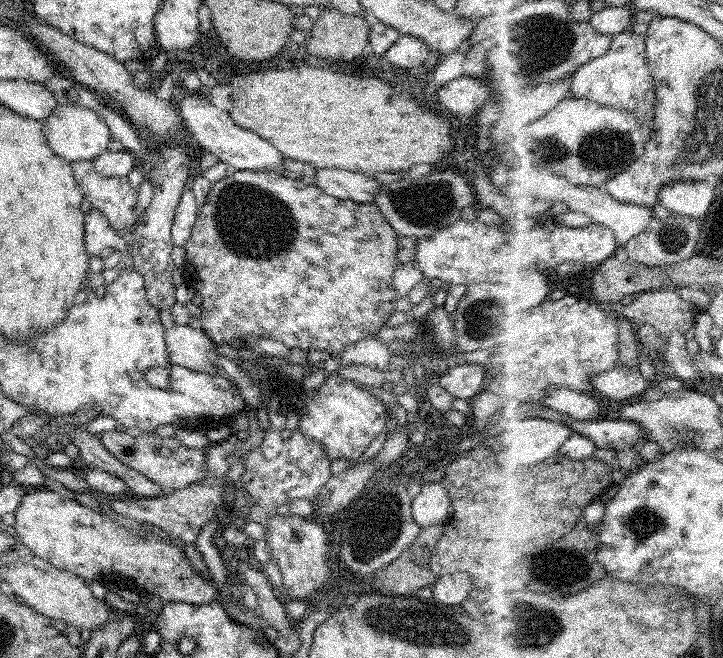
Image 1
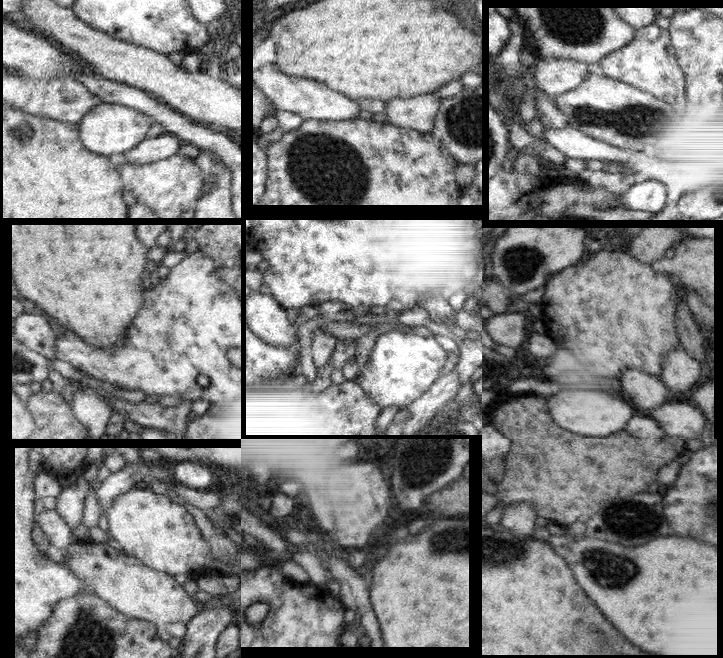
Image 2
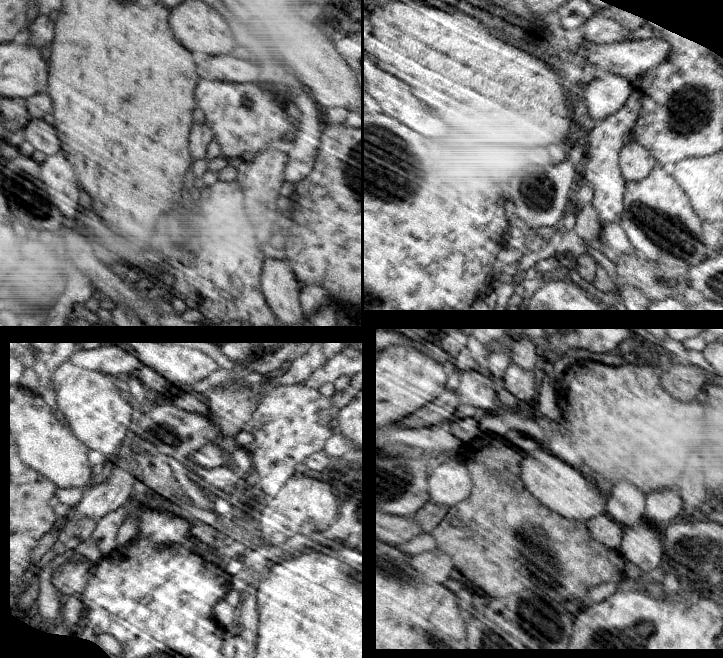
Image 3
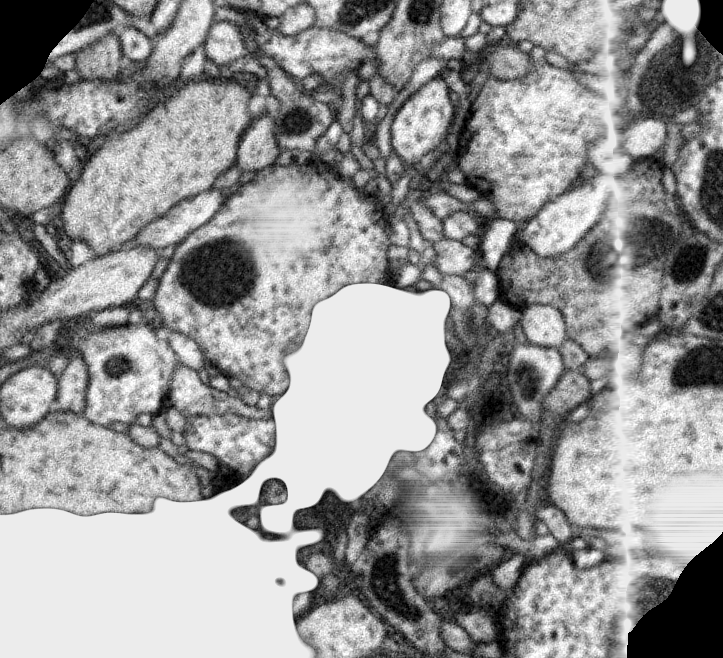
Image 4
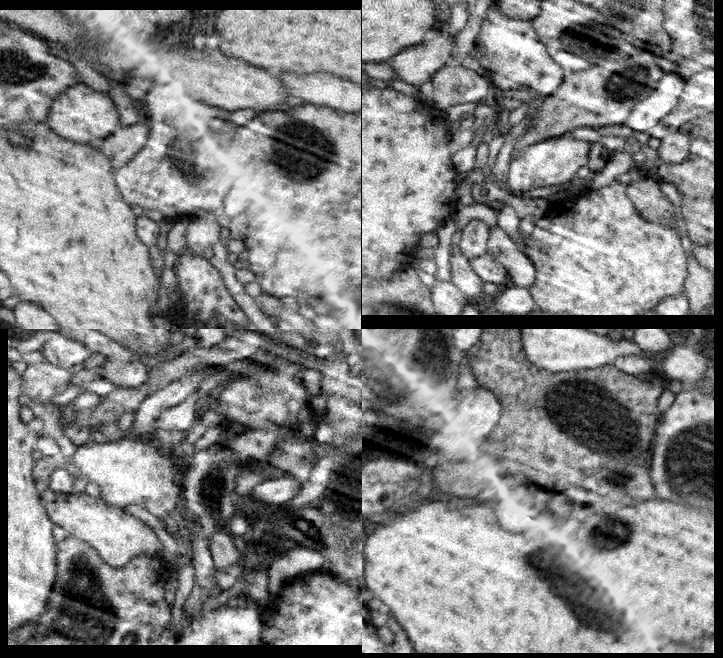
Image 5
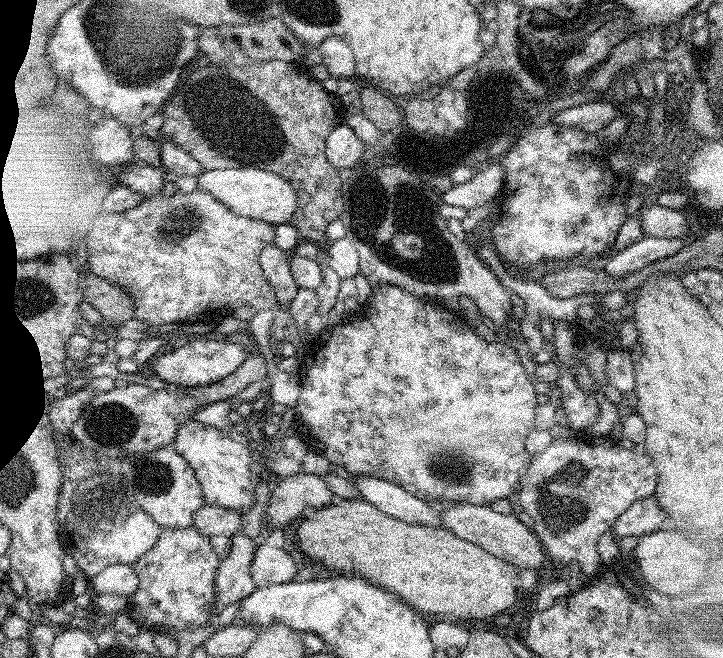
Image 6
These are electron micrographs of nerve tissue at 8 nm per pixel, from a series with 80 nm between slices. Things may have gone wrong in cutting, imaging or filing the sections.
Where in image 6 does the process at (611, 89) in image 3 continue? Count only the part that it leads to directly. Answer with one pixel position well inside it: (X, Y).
(274, 565)

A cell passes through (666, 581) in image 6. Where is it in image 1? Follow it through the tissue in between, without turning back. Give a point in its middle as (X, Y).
(74, 133)

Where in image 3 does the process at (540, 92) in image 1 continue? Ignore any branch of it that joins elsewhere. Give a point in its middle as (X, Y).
(635, 163)

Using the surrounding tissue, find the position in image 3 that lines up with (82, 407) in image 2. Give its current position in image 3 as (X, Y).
(74, 272)

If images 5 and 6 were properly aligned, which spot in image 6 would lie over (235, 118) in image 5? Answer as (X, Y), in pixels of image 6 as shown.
(508, 508)

